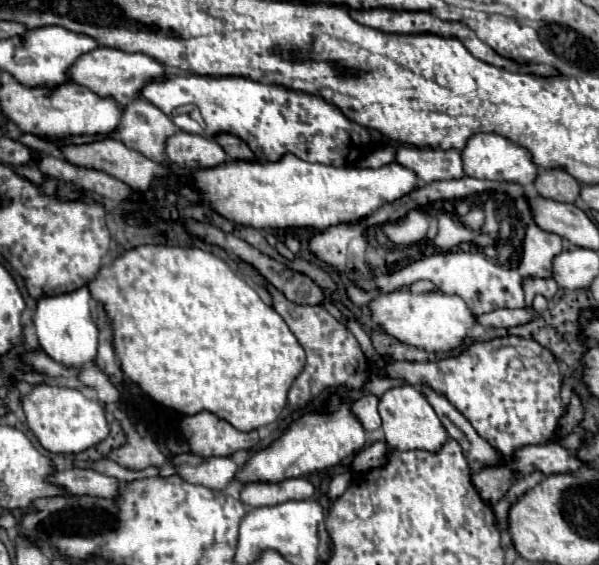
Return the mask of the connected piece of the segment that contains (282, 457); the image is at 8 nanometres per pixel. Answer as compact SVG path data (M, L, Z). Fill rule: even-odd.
M333 398L329 414L315 412L299 418L287 428L287 432L277 442L271 444L271 448L251 456L239 474L245 482L253 480L279 482L285 478L297 478L335 466L345 456L351 456L355 450L363 448L363 444L365 444L365 430L359 424L359 420L351 414L349 404L341 404L337 398Z

